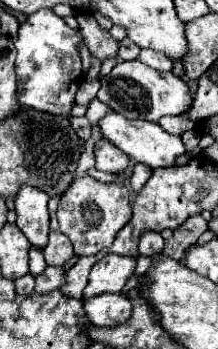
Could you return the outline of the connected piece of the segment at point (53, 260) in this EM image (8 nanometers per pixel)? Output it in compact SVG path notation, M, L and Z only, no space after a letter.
M53 196L49 200L49 216L51 216L51 226L49 226L49 244L45 246L43 254L49 266L63 266L71 256L73 256L73 246L69 244L67 236L59 232L59 224L57 224L57 204L59 204L59 196Z

